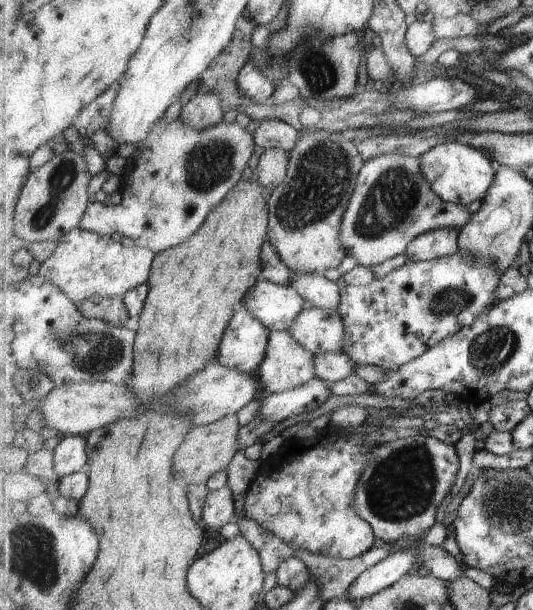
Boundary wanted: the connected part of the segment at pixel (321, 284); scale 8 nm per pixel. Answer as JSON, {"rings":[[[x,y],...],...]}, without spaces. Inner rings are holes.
{"rings":[[[296,274],[292,285],[297,292],[313,306],[338,311],[341,304],[341,288],[320,274]]]}

